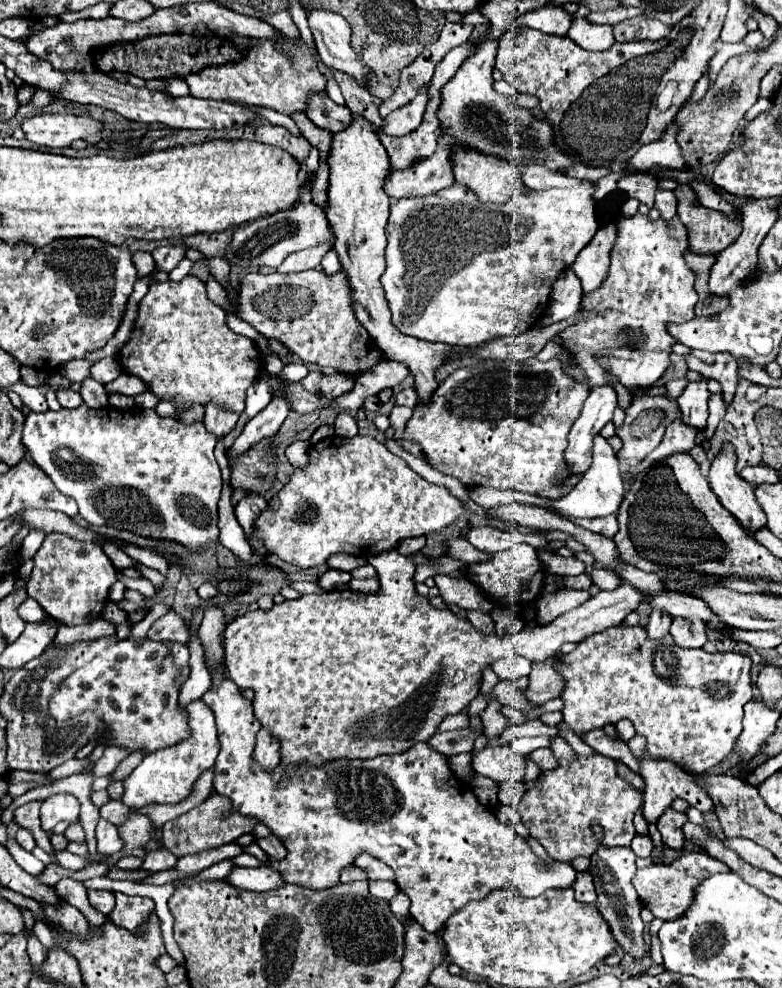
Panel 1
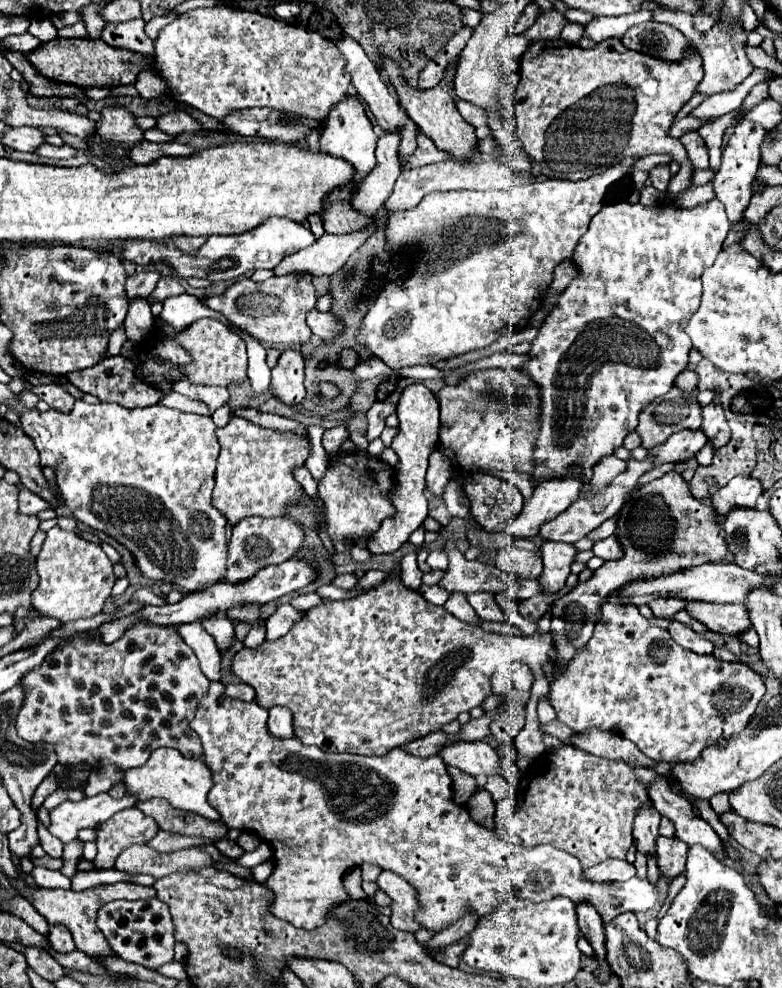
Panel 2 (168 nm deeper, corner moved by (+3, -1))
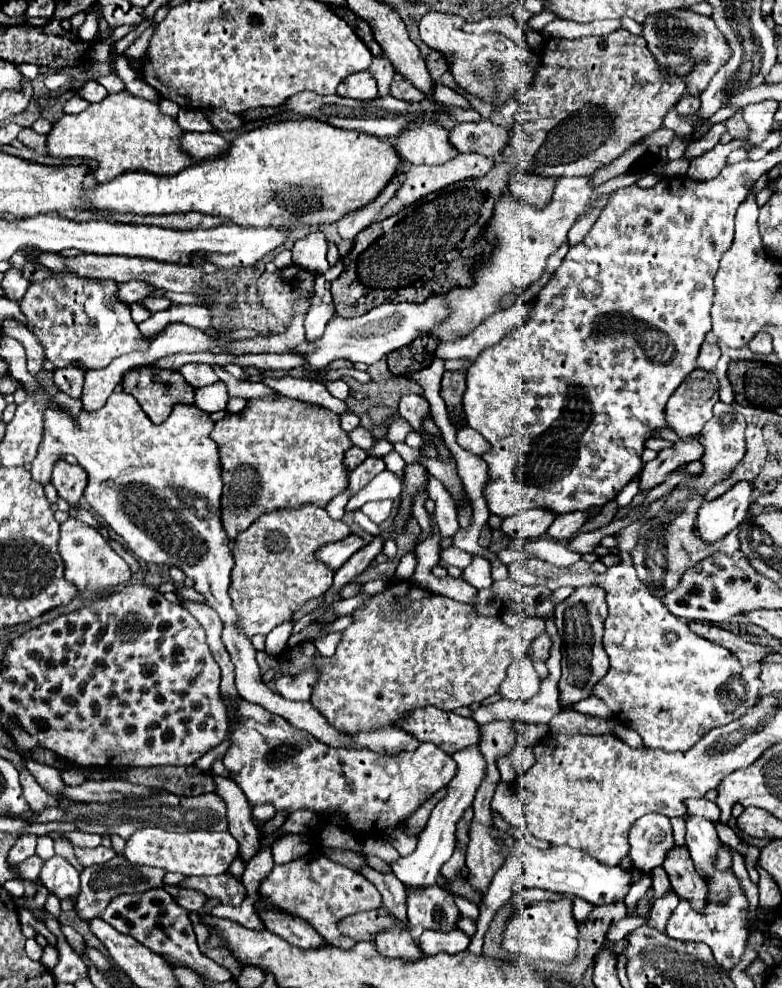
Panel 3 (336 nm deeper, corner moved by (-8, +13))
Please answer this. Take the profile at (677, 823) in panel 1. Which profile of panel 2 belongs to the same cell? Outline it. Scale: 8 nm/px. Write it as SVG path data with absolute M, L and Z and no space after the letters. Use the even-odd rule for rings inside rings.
M657 838L657 856L659 856L659 870L663 876L679 876L685 870L687 860L687 844L677 838Z

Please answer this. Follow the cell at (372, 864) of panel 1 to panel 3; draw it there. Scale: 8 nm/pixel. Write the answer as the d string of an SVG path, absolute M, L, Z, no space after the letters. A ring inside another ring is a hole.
M430 886L430 890L424 892L408 892L408 920L410 926L422 926L426 930L436 932L450 932L458 928L456 922L460 920L460 912L452 894L448 894L440 886Z

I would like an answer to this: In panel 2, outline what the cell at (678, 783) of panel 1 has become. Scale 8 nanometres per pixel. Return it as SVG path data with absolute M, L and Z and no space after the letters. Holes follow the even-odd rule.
M652 801L644 804L635 814L635 824L633 824L633 836L637 838L639 846L637 850L643 854L655 852L655 838L659 834L659 824L661 815L654 808Z

